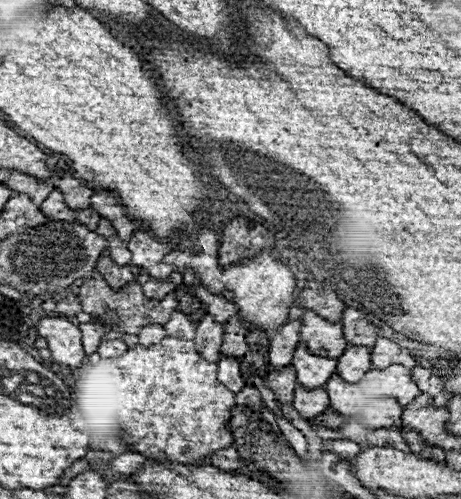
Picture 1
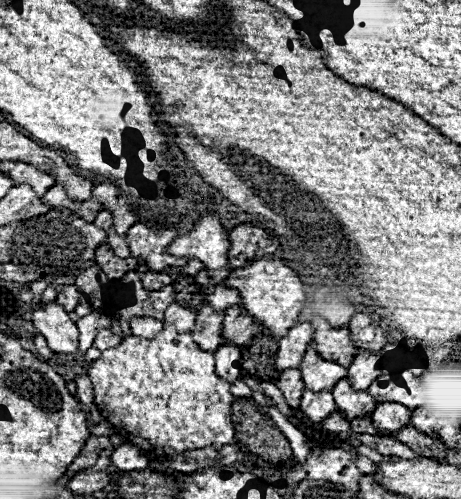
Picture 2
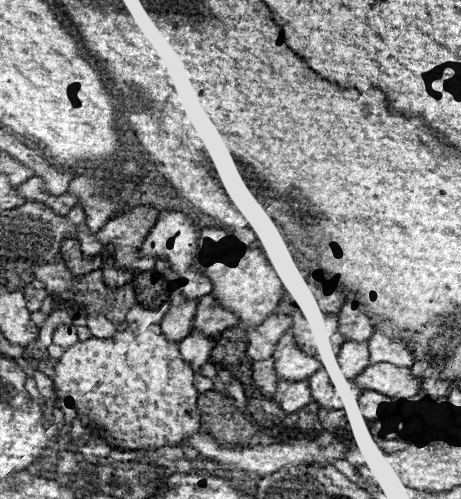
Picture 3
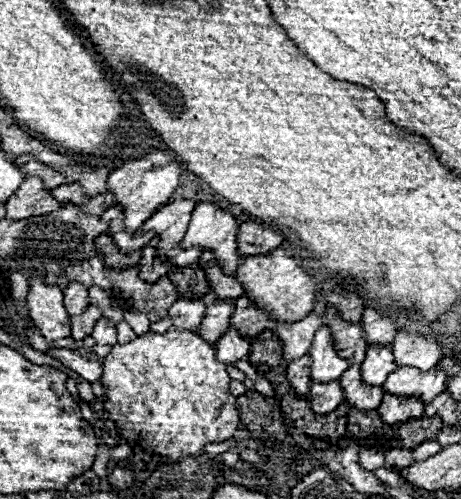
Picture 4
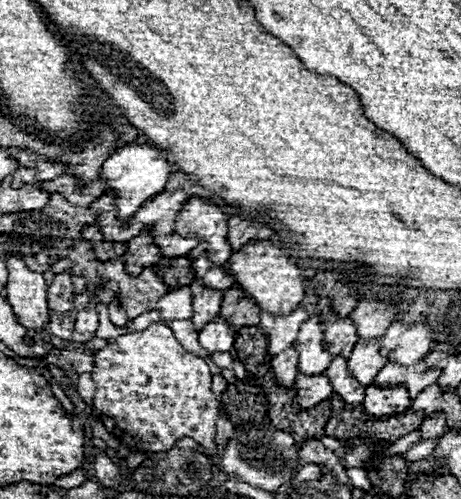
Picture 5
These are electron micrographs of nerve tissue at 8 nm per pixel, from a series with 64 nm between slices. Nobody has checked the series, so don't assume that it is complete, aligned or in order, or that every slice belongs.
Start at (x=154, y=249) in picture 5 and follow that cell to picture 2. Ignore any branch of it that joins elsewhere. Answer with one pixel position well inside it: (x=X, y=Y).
(x=153, y=281)

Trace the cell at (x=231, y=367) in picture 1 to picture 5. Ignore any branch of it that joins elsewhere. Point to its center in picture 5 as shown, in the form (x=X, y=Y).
(x=216, y=338)

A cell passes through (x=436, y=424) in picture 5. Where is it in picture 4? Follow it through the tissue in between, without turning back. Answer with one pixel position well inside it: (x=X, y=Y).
(x=449, y=435)

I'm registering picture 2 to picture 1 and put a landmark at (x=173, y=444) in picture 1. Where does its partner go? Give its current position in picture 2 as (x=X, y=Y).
(x=169, y=437)

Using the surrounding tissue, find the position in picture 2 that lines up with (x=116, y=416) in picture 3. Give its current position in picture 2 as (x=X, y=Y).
(x=154, y=424)

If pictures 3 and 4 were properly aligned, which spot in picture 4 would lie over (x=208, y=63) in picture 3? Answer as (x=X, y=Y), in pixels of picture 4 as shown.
(x=221, y=67)

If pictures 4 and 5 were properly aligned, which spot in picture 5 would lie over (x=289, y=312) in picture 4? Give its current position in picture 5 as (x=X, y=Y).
(x=272, y=310)

